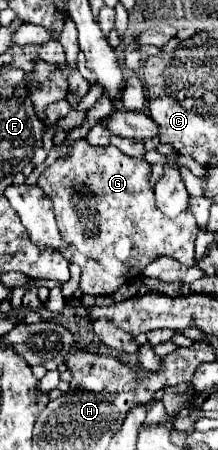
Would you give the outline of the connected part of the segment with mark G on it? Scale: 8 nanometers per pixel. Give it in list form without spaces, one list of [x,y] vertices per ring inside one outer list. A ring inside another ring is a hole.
[[[80,139],[40,175],[38,185],[50,195],[60,233],[72,247],[72,251],[60,253],[82,267],[78,285],[82,293],[112,297],[126,281],[138,277],[140,269],[156,255],[174,257],[186,267],[196,263],[194,243],[200,229],[192,213],[186,209],[176,219],[168,219],[156,207],[152,165],[140,157],[128,157],[116,147],[92,147]]]

